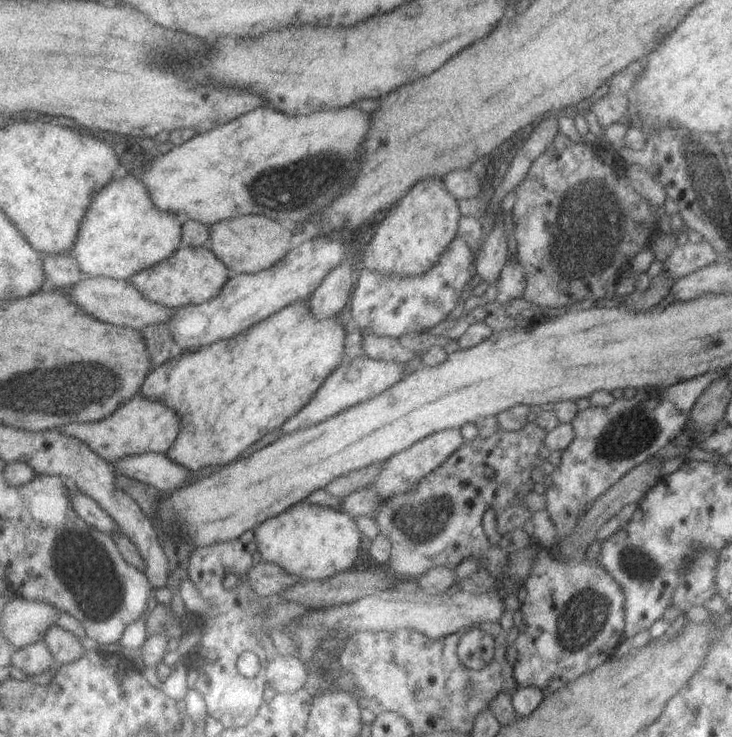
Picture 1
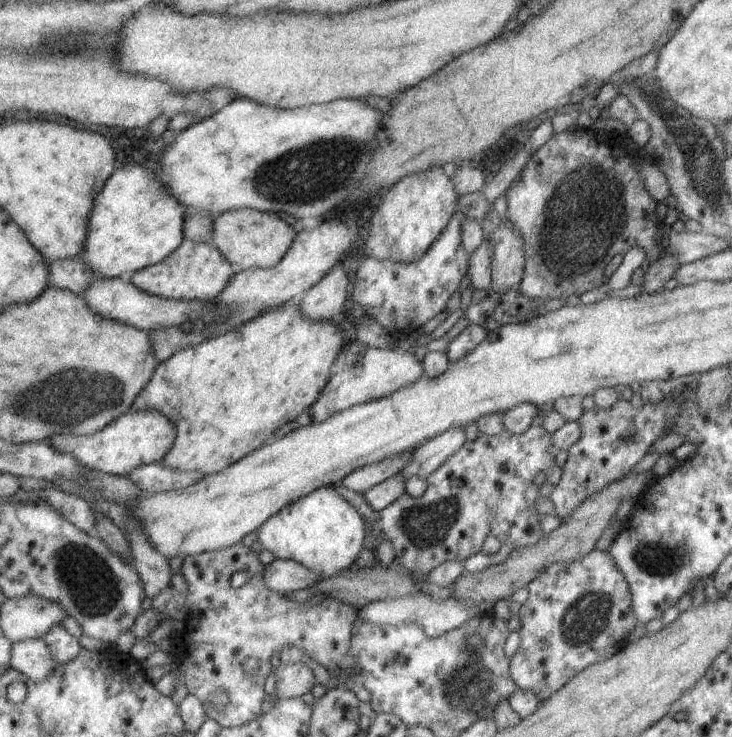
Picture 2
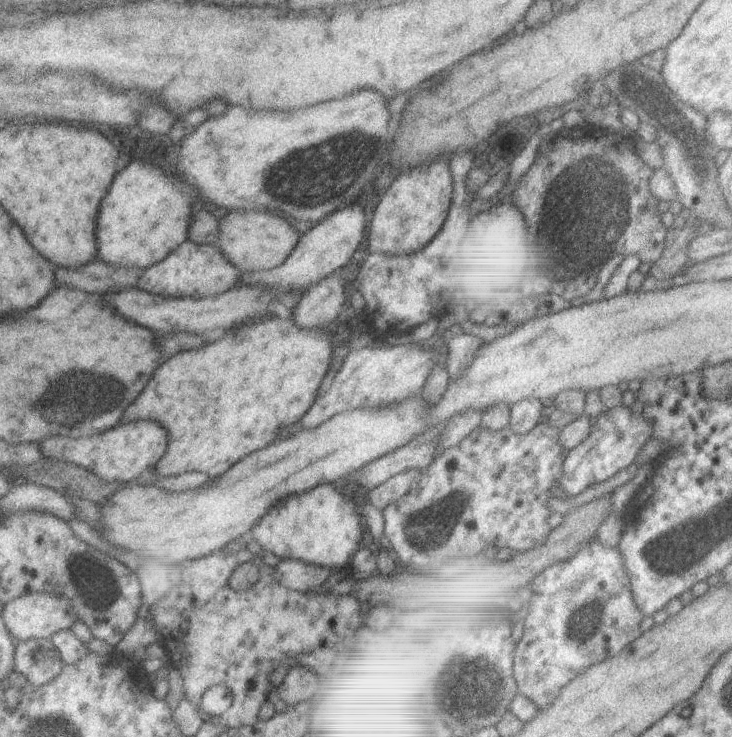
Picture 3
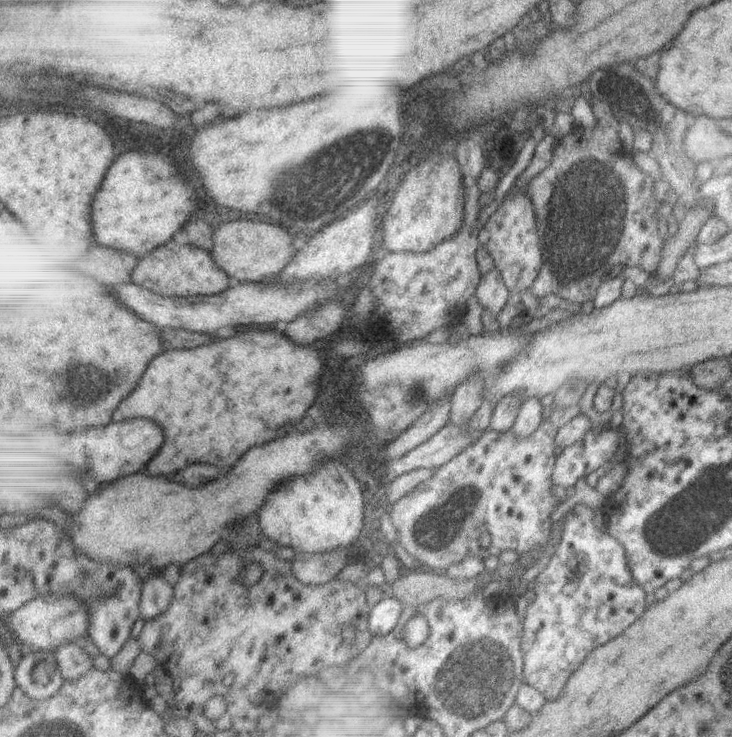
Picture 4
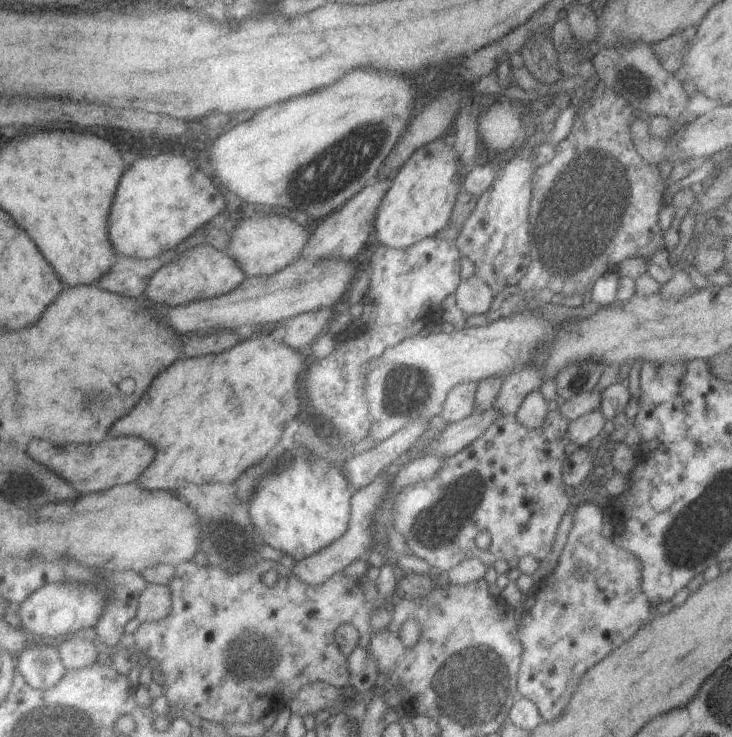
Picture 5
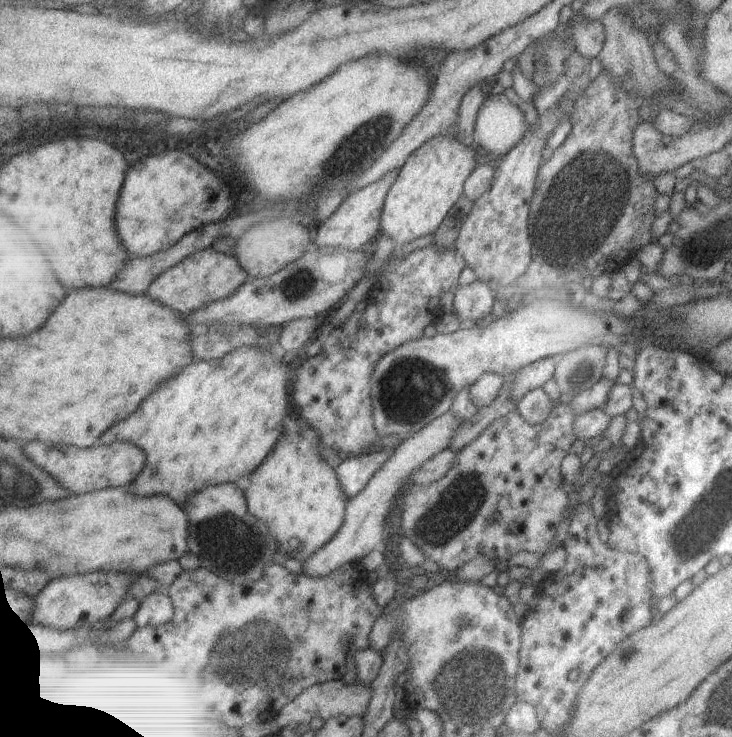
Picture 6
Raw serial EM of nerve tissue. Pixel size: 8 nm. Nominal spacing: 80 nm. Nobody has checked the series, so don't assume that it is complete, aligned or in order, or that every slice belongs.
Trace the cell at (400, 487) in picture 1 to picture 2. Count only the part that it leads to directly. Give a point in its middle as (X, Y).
(428, 456)

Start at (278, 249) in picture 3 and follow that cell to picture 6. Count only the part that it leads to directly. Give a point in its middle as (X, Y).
(265, 250)

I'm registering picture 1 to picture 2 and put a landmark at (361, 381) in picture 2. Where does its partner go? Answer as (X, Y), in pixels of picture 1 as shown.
(354, 385)

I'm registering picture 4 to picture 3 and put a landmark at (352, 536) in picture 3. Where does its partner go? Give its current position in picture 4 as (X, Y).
(359, 532)

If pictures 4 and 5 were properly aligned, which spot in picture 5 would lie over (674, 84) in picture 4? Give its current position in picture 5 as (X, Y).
(688, 75)

